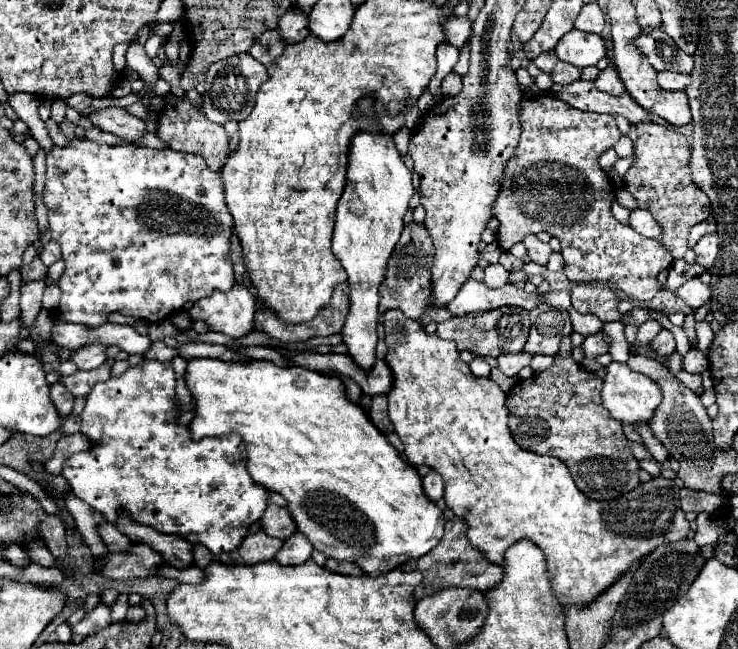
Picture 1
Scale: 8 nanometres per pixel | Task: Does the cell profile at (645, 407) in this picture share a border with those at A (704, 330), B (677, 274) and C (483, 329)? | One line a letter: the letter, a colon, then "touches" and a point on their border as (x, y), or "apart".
A: apart
B: apart
C: apart

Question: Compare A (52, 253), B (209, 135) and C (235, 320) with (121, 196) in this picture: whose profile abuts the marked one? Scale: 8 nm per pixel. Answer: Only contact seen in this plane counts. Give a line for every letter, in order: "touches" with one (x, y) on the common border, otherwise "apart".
A: touches (58, 244)
B: touches (195, 154)
C: touches (214, 291)

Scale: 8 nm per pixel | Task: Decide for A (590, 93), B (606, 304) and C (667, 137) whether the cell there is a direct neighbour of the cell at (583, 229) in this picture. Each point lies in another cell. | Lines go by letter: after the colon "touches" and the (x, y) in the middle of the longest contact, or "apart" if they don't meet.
A: touches (579, 108)
B: touches (601, 285)
C: touches (666, 248)

